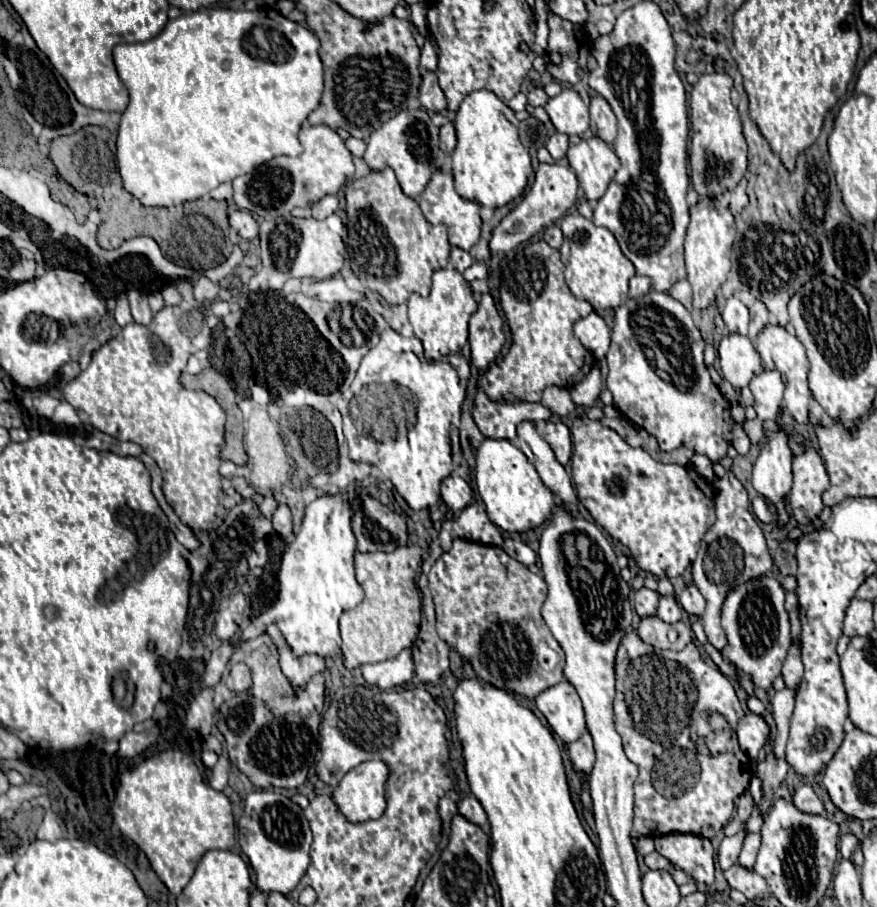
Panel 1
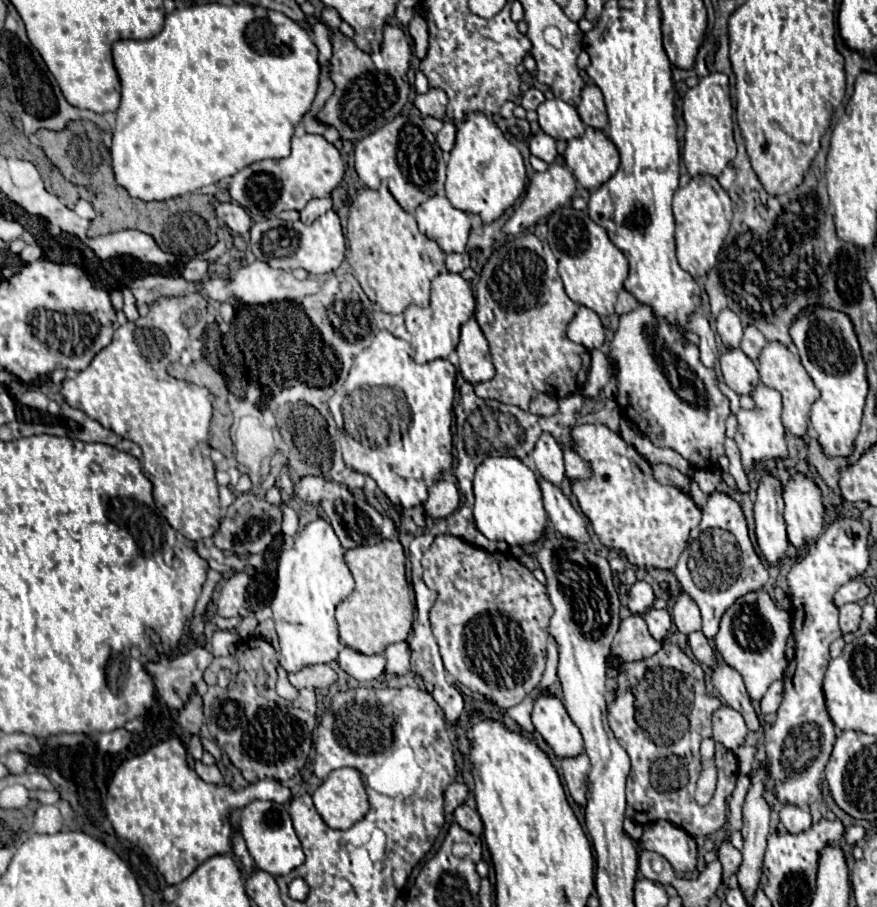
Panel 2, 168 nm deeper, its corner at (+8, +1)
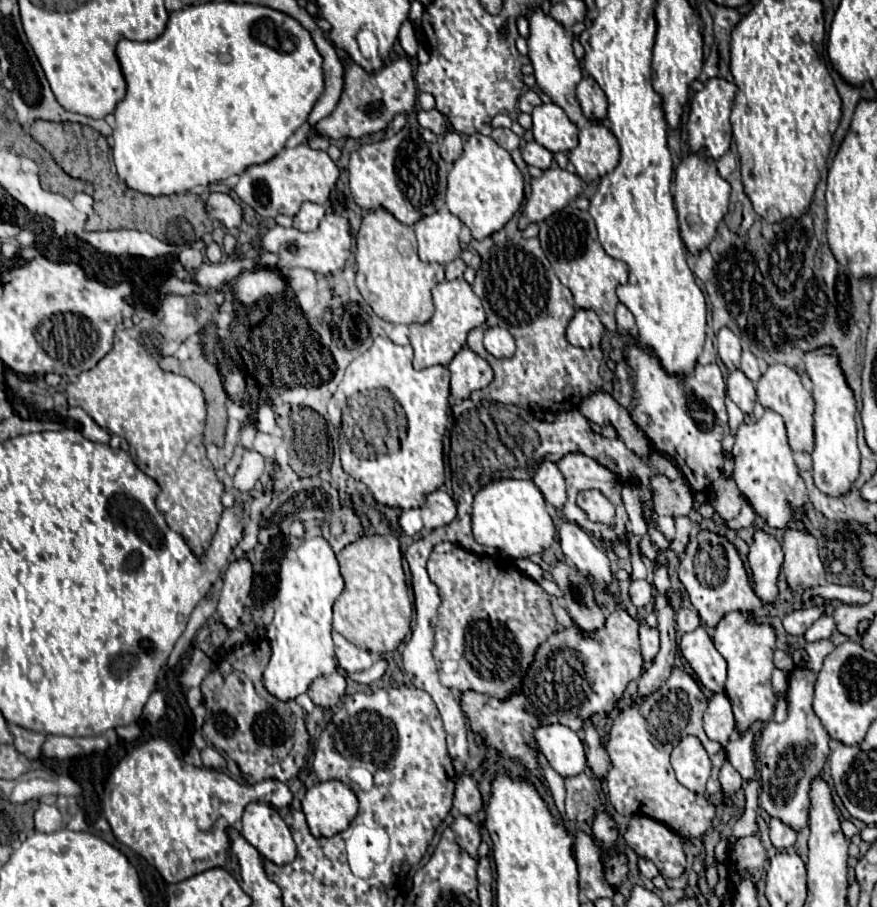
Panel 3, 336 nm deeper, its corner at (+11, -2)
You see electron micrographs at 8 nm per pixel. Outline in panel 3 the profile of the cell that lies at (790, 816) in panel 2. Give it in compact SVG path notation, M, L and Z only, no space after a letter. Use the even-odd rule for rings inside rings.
M771 819L769 835L771 835L771 843L777 849L793 849L793 843L797 841L799 833L793 827L789 827L787 823L783 823L781 819Z

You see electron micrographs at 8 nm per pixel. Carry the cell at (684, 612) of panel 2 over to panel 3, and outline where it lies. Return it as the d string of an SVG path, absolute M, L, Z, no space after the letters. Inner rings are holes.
M681 607L681 609L677 611L677 619L675 619L675 621L677 621L677 631L679 631L679 633L695 631L695 629L701 625L697 611L687 609L687 607Z

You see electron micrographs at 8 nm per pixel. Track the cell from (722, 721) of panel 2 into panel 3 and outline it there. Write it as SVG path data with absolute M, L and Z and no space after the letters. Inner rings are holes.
M715 695L709 701L709 707L703 715L705 721L705 733L709 739L721 743L723 747L729 743L731 733L735 731L735 717L733 717L733 709L731 703L727 699L727 695Z

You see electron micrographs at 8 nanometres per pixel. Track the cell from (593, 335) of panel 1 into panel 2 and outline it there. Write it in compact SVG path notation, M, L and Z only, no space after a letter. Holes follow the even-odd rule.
M580 306L574 320L568 324L568 338L586 346L588 350L596 350L604 344L604 326L596 312L586 306Z

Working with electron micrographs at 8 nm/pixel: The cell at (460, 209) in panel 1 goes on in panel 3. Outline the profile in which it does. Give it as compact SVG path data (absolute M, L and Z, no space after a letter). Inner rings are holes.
M435 211L433 215L421 217L413 227L421 261L447 265L461 255L459 231L463 223L449 211Z

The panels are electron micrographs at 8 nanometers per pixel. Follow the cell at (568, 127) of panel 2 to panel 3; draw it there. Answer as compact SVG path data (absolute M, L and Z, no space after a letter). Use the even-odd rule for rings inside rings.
M539 105L531 113L533 117L533 137L551 153L571 151L577 147L577 127L569 121L565 111L555 105Z

